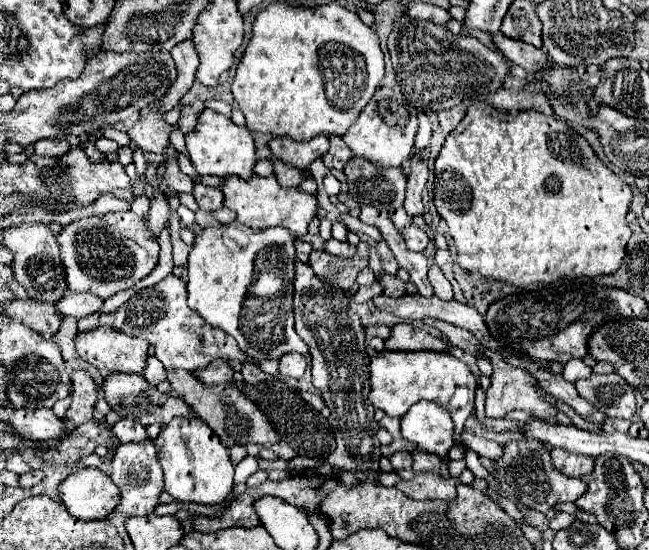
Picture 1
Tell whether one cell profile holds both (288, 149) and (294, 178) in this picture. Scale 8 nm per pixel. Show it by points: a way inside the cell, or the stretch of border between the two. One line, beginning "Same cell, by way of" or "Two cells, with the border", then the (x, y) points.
Two cells, with the border (272, 155), (275, 156), (275, 159), (278, 159), (279, 161), (282, 161), (283, 164), (286, 164), (286, 166), (291, 166), (292, 168), (308, 171)

